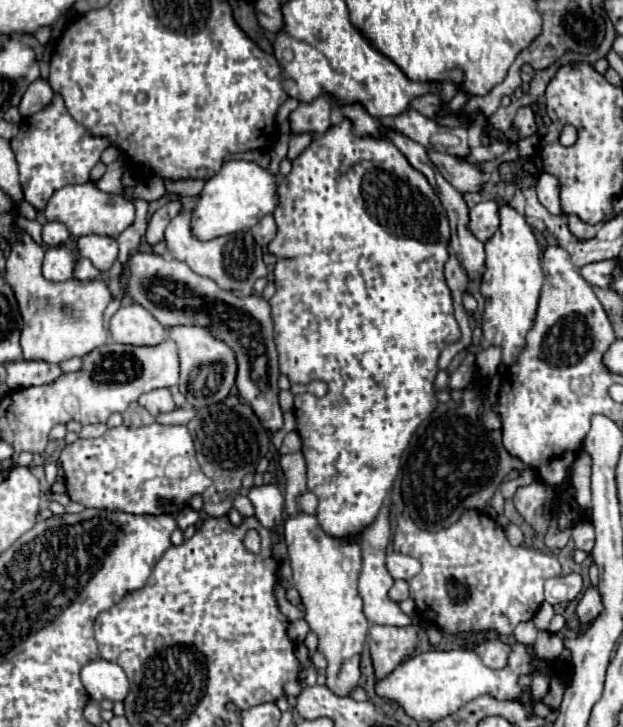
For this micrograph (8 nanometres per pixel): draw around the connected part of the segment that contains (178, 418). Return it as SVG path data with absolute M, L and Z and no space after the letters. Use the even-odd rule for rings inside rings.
M180 408L180 410L172 410L168 414L158 414L156 416L156 422L158 424L164 424L164 426L172 426L172 424L188 424L192 420L192 416L196 414L196 410L186 410L186 408Z

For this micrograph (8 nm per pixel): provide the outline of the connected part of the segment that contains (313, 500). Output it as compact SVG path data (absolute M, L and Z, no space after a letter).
M306 492L302 498L300 498L300 512L308 512L308 514L314 514L316 512L316 506L318 506L318 498L312 494L312 492Z

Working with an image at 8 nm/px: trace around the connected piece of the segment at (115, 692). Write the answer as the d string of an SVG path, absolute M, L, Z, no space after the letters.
M104 658L88 662L80 670L80 676L82 676L82 684L88 690L90 698L96 702L104 698L112 702L122 702L130 690L130 682L124 670L118 664L108 662Z

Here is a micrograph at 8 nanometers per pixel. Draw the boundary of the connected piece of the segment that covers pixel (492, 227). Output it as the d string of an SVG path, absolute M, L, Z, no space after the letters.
M486 200L476 204L470 210L470 230L472 234L480 240L480 242L488 242L488 238L492 238L492 234L498 230L500 226L500 218L496 216L500 204L494 200Z

